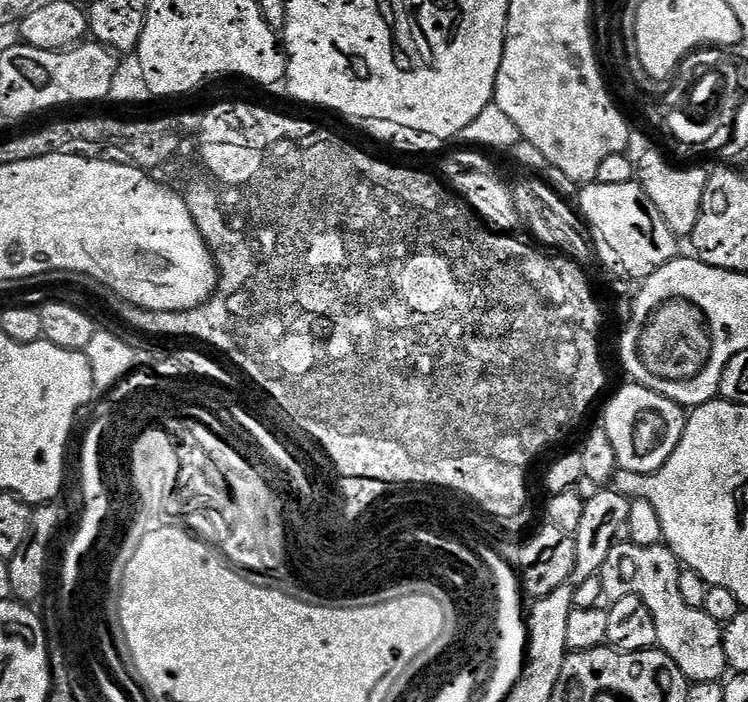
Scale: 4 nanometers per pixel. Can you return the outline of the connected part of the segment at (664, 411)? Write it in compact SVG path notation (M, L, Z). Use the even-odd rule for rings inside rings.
M628 382L625 385L605 406L602 427L614 448L617 465L623 471L649 476L667 462L678 442L682 442L686 412L670 398L643 388L641 384Z

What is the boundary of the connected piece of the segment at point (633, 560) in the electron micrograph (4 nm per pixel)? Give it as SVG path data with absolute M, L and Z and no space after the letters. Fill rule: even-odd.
M617 543L610 550L610 558L606 558L599 578L605 586L610 586L611 591L612 588L616 591L617 597L637 596L646 602L646 606L650 606L650 614L654 614L654 626L658 626L659 651L674 661L689 682L701 684L723 681L730 672L724 649L724 629L703 608L690 606L686 598L682 598L679 585L681 571L680 561L663 543L654 546Z

